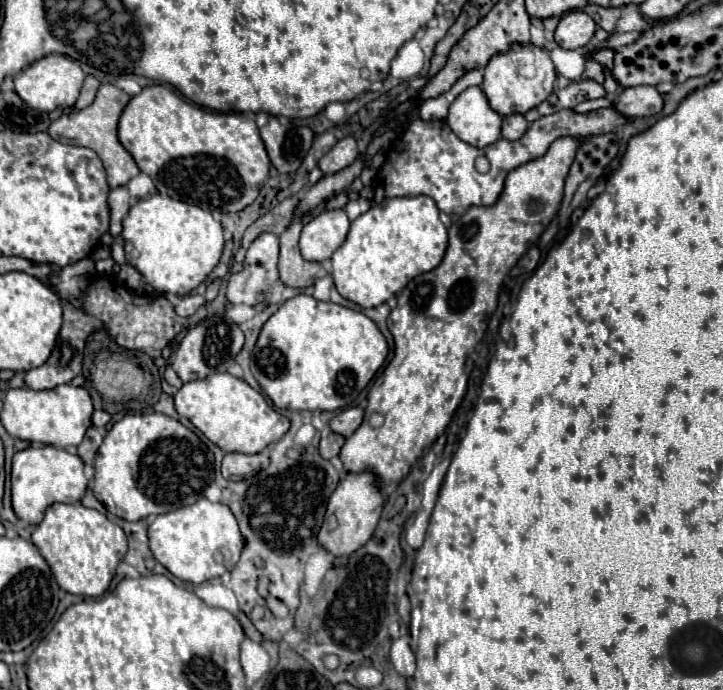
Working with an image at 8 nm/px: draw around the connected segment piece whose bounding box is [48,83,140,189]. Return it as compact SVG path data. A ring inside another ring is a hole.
M104 83L100 85L98 93L96 93L96 99L90 107L82 109L82 111L76 111L76 113L70 113L70 115L62 115L60 119L52 121L48 133L60 141L70 141L70 143L76 143L76 145L82 145L82 147L90 147L92 151L98 153L98 157L102 159L104 167L106 167L106 173L108 173L108 185L114 189L114 187L120 187L120 185L126 185L132 177L136 177L140 173L136 161L132 159L132 155L122 147L122 143L118 141L118 119L126 107L126 103L130 101L130 95L124 93L122 89L110 85L110 83Z

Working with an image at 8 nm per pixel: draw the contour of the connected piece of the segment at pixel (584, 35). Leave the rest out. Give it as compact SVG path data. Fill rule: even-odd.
M570 11L560 19L554 31L554 41L566 51L576 51L588 45L588 41L594 37L594 31L596 23L590 15L584 11Z

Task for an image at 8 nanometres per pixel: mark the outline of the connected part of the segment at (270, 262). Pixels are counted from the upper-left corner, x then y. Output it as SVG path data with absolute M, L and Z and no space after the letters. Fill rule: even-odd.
M262 233L258 235L252 245L246 251L244 263L242 263L242 271L234 273L228 279L228 287L226 287L226 301L230 305L238 305L238 303L246 303L246 305L258 305L262 295L268 295L272 291L272 287L280 281L278 277L278 237L274 233Z

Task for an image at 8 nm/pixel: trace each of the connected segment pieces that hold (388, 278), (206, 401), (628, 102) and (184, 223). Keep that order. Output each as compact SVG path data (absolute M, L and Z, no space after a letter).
M432 197L384 199L350 223L346 241L332 255L334 285L344 299L360 307L378 307L416 275L432 271L442 261L446 245L448 233Z
M212 373L212 377L188 381L176 391L174 401L176 411L226 453L260 453L290 427L290 421L276 413L256 389L230 373Z
M628 87L616 99L614 107L626 117L646 117L656 115L664 107L664 97L656 87Z
M152 195L148 199L140 199L136 205L130 207L128 217L122 223L122 239L126 261L138 269L148 285L152 285L158 293L172 293L172 295L188 295L192 293L212 269L218 265L222 249L224 249L224 229L212 217L210 211L204 211L196 205L188 205L184 201L174 201L164 195Z

